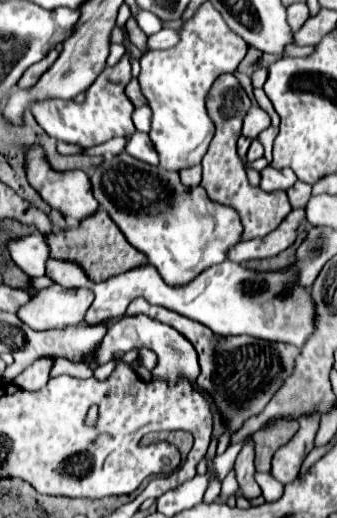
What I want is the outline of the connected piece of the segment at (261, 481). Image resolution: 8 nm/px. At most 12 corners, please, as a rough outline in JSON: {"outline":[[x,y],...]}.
{"outline":[[257,474],[257,484],[267,502],[278,500],[284,485],[271,474]]}

